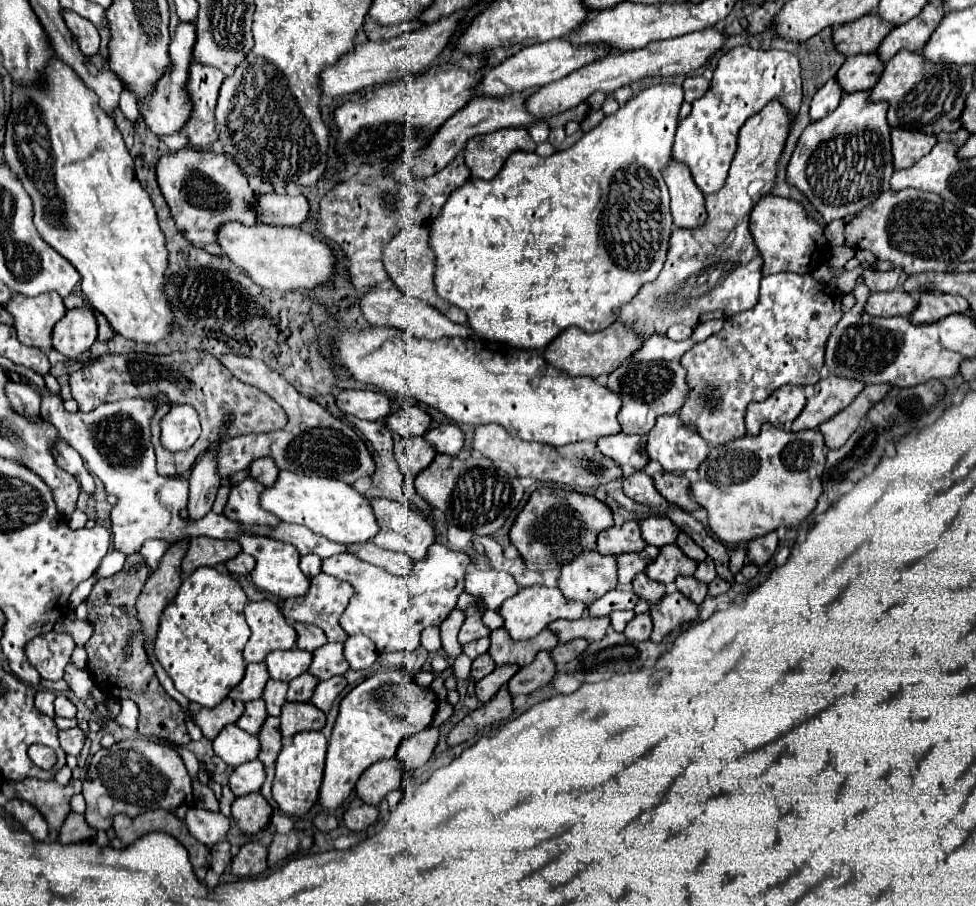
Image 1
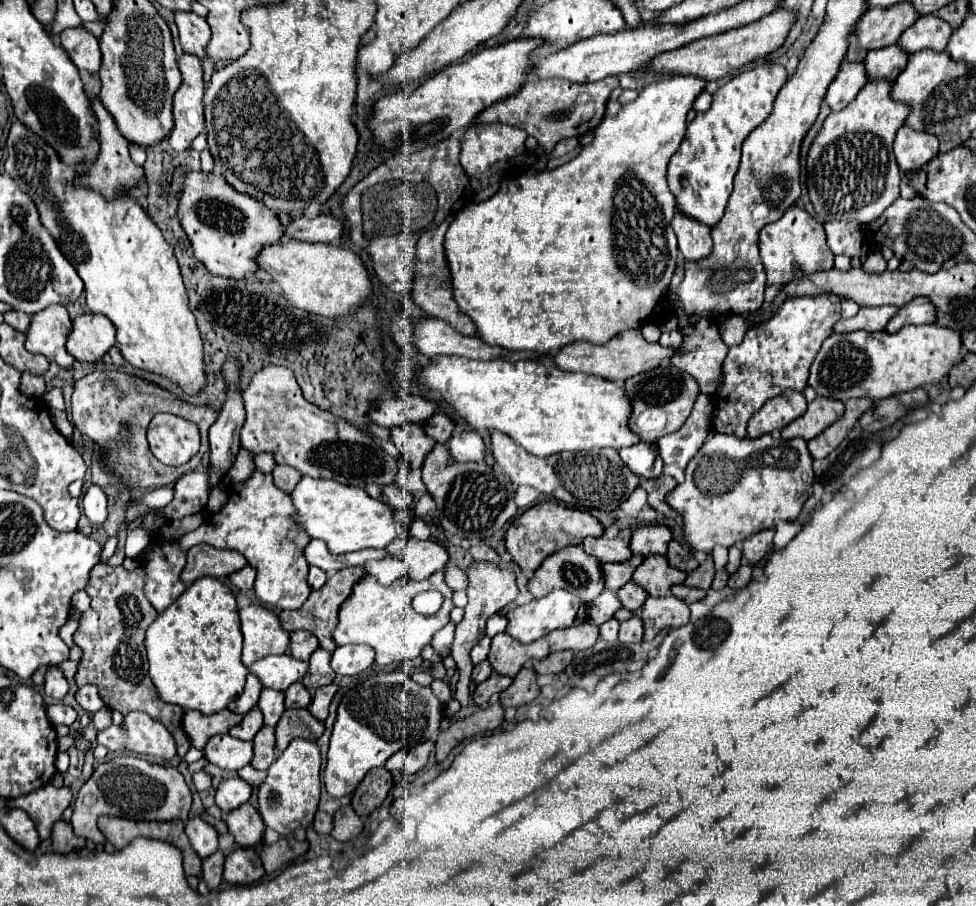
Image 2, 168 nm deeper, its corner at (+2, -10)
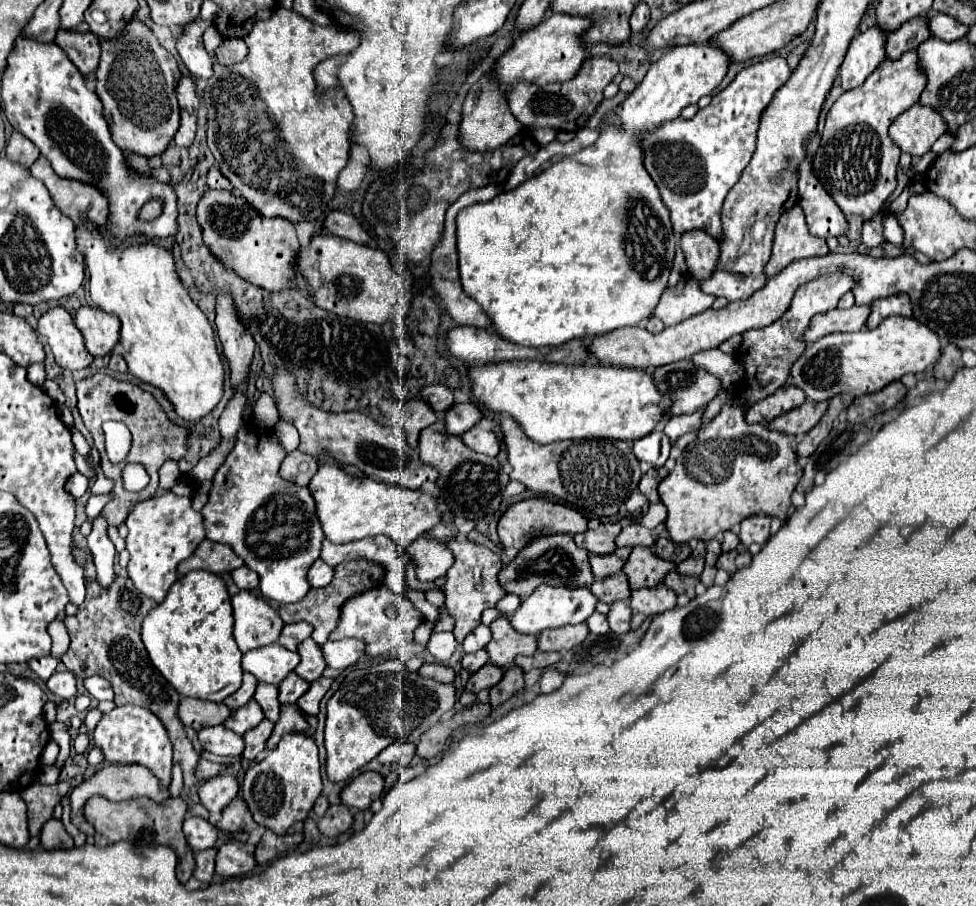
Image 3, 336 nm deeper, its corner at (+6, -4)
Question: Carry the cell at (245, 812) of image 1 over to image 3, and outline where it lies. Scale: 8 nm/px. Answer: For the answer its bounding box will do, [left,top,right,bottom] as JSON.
[217,798,257,834]

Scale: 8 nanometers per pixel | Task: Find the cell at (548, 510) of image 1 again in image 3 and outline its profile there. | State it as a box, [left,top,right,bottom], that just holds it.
[497,498,587,550]

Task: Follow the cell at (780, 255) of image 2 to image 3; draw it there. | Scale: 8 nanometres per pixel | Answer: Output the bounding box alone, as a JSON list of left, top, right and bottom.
[765,206,829,278]

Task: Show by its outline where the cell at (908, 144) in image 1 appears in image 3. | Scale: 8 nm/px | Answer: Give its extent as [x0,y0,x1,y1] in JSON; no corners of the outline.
[889,102,947,156]

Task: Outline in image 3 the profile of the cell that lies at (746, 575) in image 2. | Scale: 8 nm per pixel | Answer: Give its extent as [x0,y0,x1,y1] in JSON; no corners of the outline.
[717,550,737,574]

